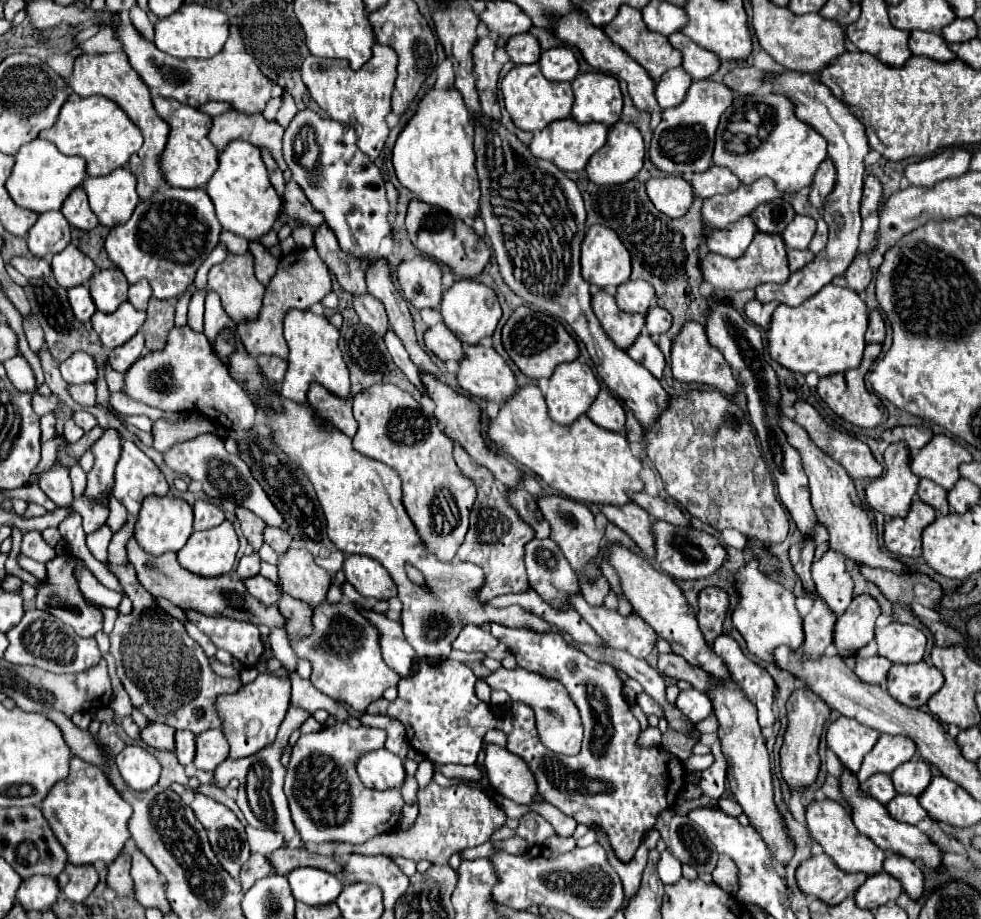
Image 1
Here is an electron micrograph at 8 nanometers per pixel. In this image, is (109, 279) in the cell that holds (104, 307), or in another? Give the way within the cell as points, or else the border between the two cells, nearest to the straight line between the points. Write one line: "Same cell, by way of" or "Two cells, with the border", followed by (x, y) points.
Same cell, by way of (105, 301)

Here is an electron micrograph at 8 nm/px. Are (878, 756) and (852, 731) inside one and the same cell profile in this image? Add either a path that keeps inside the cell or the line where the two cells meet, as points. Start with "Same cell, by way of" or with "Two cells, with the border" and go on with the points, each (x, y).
Two cells, with the border (856, 774), (861, 768), (865, 755), (877, 743), (880, 734)

